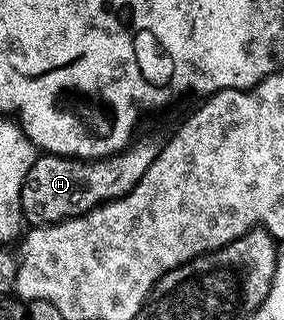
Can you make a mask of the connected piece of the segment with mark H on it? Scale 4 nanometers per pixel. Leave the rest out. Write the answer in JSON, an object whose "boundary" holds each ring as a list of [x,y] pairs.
{"boundary":[[[139,138],[128,148],[107,158],[64,158],[61,154],[42,153],[35,164],[31,164],[27,180],[23,180],[21,213],[24,221],[30,227],[54,226],[56,222],[83,216],[104,202],[127,196],[127,192],[143,180],[147,168],[151,168],[151,164],[161,155],[160,141]]]}

